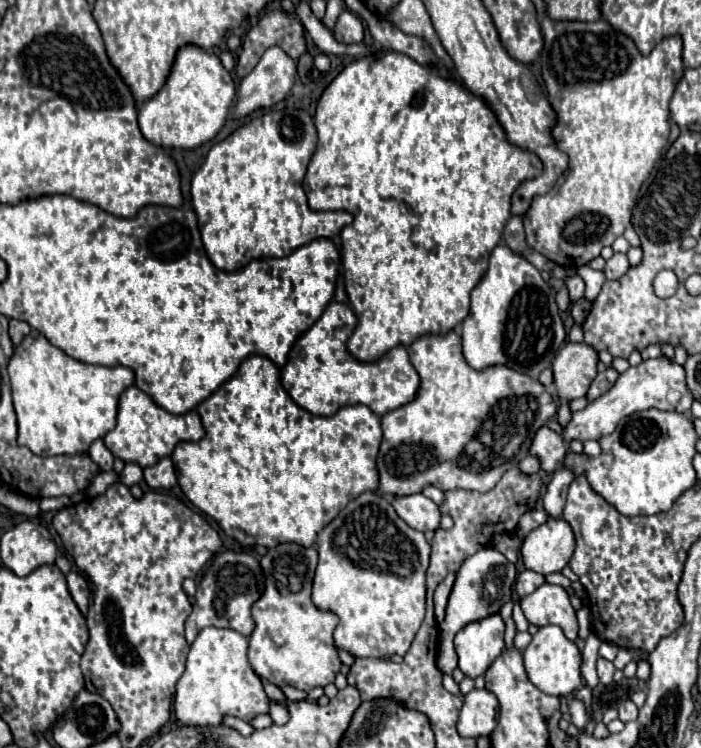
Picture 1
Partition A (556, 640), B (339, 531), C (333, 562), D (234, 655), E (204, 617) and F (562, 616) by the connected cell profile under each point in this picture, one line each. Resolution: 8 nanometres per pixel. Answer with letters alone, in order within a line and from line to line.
A
B C
D
E
F

